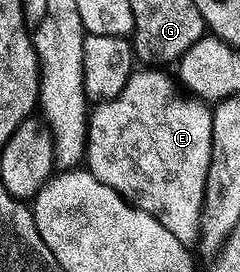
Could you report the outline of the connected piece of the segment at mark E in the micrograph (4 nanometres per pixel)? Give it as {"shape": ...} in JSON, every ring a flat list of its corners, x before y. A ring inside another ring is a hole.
{"shape":[[142,71,146,72,134,72,117,98,99,103,90,112,88,171,100,178,104,186,116,190,133,208,156,218,156,222,160,222,168,234,176,234,182,244,194,246,202,234,202,207,206,204,206,183,210,158,214,154,214,114,203,101,178,96,179,85,162,73,165,71]]}

